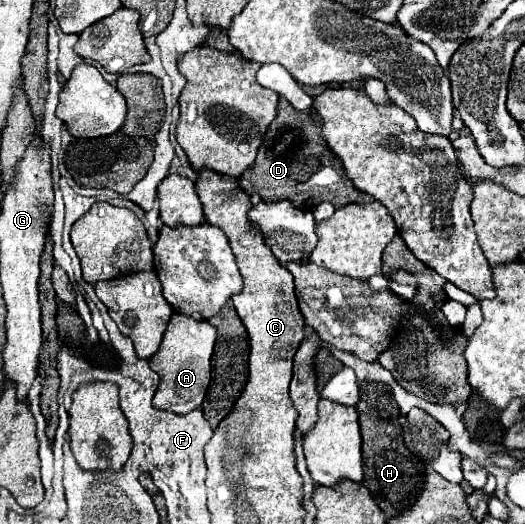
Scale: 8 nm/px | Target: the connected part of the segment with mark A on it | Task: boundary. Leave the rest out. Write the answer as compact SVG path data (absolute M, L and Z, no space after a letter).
M174 313L170 317L162 343L158 351L150 357L150 369L160 375L160 383L152 399L154 401L152 405L156 409L166 409L184 415L202 405L210 383L210 371L212 371L210 357L214 351L214 341L216 341L216 329L210 323L196 321L180 313Z

